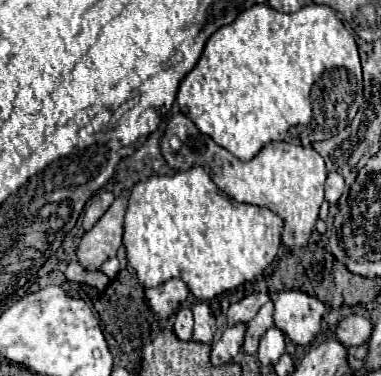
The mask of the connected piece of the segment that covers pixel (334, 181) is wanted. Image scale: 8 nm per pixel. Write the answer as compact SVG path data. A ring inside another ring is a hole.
M331 172L329 176L327 176L327 182L325 182L325 200L333 206L333 204L337 204L337 200L341 198L341 194L343 194L343 190L345 190L345 180L343 180L343 176L339 176L337 172Z

